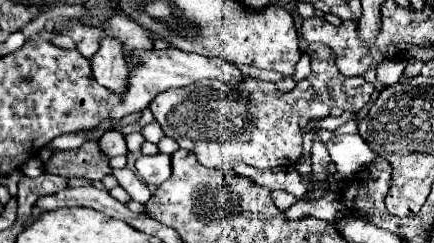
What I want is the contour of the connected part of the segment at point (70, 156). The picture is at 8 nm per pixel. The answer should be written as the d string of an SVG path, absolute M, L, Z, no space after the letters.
M97 140L85 142L77 150L57 150L53 156L45 162L45 172L57 174L57 176L83 176L89 180L101 180L103 176L111 174L113 168L109 166L109 160Z

